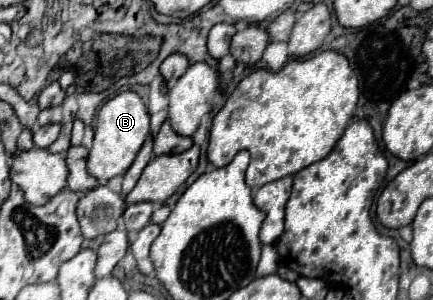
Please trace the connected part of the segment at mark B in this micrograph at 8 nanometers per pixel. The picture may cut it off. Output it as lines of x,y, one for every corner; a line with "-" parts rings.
130,90
114,96
98,112
94,126
94,146
88,156
88,172
100,182
106,182
114,176
122,176
134,162
136,154
140,152
144,140
148,138
148,132
150,132
150,116
146,112
142,98

